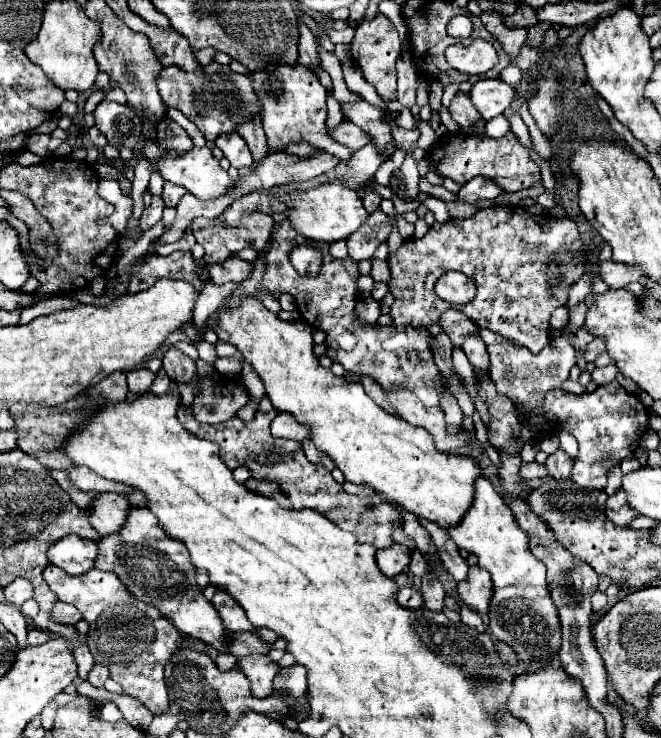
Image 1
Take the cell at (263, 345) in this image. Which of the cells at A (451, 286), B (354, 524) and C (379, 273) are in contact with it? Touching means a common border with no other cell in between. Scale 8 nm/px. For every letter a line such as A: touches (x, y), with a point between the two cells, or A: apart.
A: apart
B: touches (389, 501)
C: apart

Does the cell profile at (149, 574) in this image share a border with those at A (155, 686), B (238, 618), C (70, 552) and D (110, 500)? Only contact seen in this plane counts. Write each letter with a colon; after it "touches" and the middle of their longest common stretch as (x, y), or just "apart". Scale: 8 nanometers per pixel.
A: touches (139, 600)
B: touches (219, 616)
C: touches (96, 554)
D: touches (120, 527)

